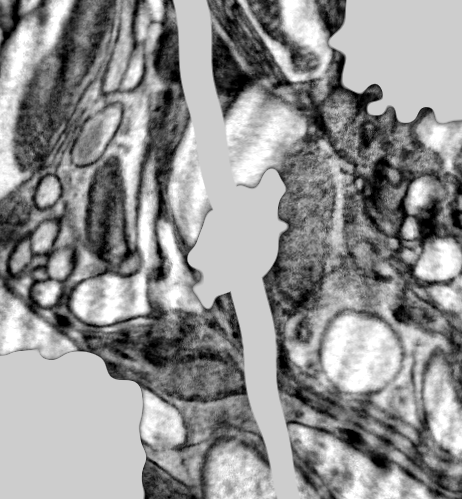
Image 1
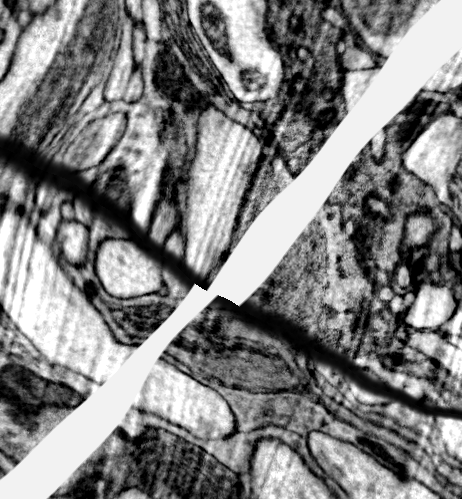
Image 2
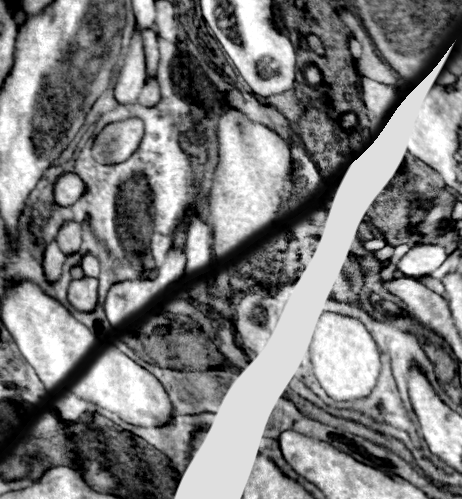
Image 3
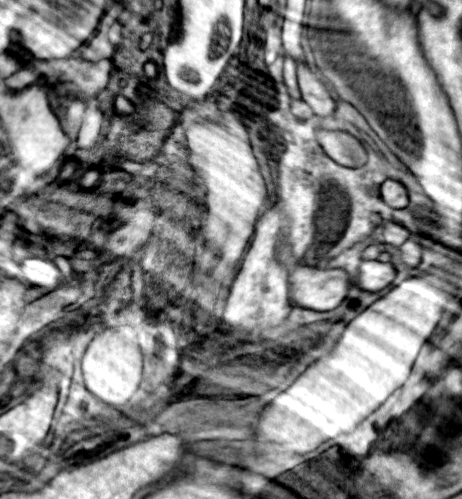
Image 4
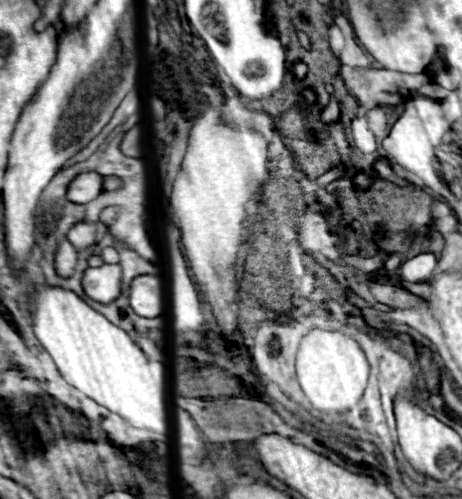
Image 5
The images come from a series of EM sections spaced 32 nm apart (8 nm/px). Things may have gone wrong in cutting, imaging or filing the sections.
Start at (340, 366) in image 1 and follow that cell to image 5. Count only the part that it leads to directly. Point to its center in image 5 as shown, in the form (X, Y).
(332, 372)

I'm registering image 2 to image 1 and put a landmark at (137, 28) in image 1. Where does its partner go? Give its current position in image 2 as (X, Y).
(136, 41)

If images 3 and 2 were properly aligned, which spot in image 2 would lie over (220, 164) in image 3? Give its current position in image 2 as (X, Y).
(196, 158)

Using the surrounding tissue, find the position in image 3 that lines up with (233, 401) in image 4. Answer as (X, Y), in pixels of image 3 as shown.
(186, 373)

